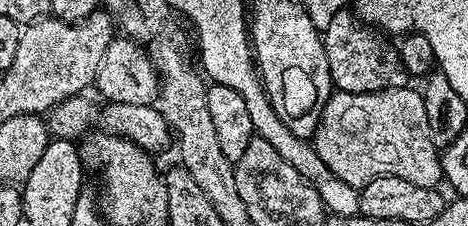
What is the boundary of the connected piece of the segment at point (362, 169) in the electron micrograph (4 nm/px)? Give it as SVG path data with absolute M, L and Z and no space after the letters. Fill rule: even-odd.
M404 86L370 94L337 90L329 97L311 143L335 176L356 188L387 176L411 180L411 184L420 186L442 185L439 147L433 143L421 90L413 89Z

